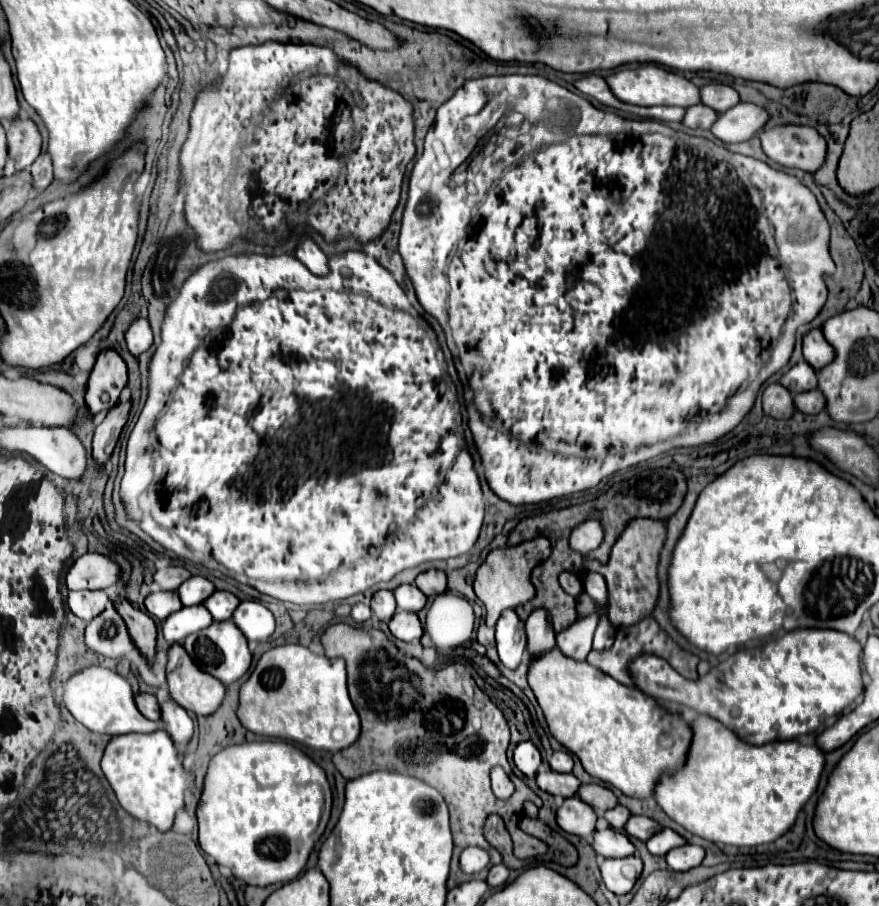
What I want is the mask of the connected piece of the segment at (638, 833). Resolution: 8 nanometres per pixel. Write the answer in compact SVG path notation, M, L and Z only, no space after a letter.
M632 815L630 821L628 821L628 827L626 827L626 833L632 835L632 837L638 837L642 841L648 841L652 835L656 835L658 831L662 831L664 827L650 819L650 817L638 817L638 815Z

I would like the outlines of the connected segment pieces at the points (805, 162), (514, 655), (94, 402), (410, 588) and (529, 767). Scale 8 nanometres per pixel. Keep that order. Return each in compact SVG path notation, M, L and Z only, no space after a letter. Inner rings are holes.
M784 125L774 131L762 131L760 141L764 153L784 167L816 173L826 161L826 141L810 127Z
M506 609L496 623L496 645L500 661L508 669L516 669L526 651L526 633L524 623L514 609Z
M114 349L100 351L86 385L86 405L90 407L90 413L96 415L116 405L126 381L124 359Z
M400 585L394 589L394 597L398 603L398 609L418 613L426 605L426 595L416 585Z
M524 741L514 749L514 763L526 777L536 777L542 757L540 751L530 741Z

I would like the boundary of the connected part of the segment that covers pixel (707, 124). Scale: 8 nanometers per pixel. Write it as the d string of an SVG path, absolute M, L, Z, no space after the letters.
M694 105L686 111L686 117L684 117L684 123L692 129L710 129L718 119L718 113L706 105Z

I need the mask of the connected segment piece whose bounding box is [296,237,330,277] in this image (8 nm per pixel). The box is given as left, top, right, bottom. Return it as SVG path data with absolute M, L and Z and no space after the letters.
M304 237L302 241L300 241L300 245L298 245L298 251L296 251L296 259L298 261L302 261L314 275L320 275L320 277L324 277L324 275L328 275L328 257L318 249L318 245L312 241L312 239L308 239L308 237Z

